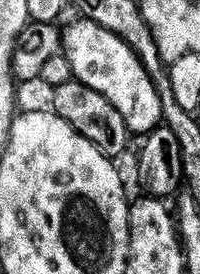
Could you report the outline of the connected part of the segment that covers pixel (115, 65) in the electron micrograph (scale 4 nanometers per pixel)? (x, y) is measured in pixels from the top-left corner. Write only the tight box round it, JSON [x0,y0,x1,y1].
[61,20,164,135]

